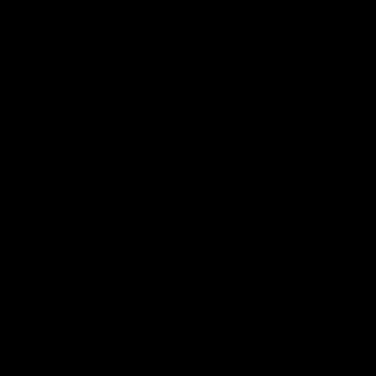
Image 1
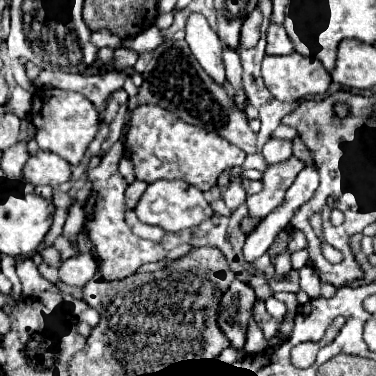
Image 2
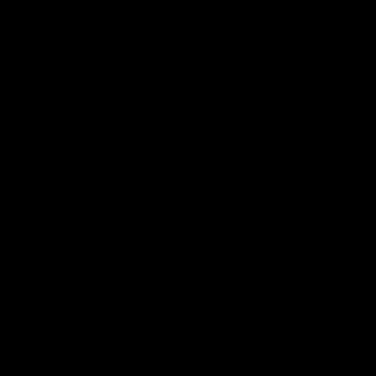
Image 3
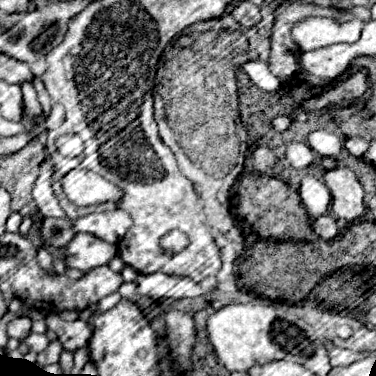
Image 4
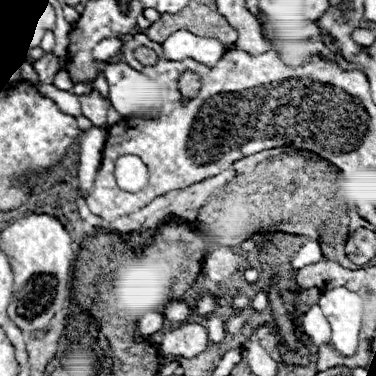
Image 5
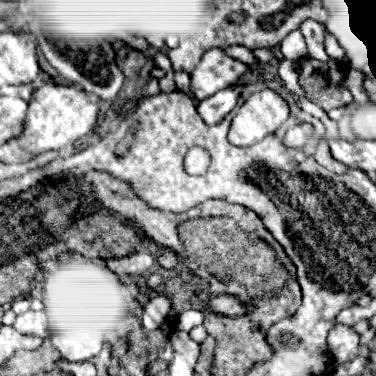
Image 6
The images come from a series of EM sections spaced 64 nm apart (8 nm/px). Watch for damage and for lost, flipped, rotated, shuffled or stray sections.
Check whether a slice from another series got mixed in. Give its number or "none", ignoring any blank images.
2

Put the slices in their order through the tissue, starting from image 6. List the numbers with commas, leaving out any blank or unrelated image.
6, 4, 5

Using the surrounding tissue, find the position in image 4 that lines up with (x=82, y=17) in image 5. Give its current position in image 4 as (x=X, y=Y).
(x=17, y=293)

